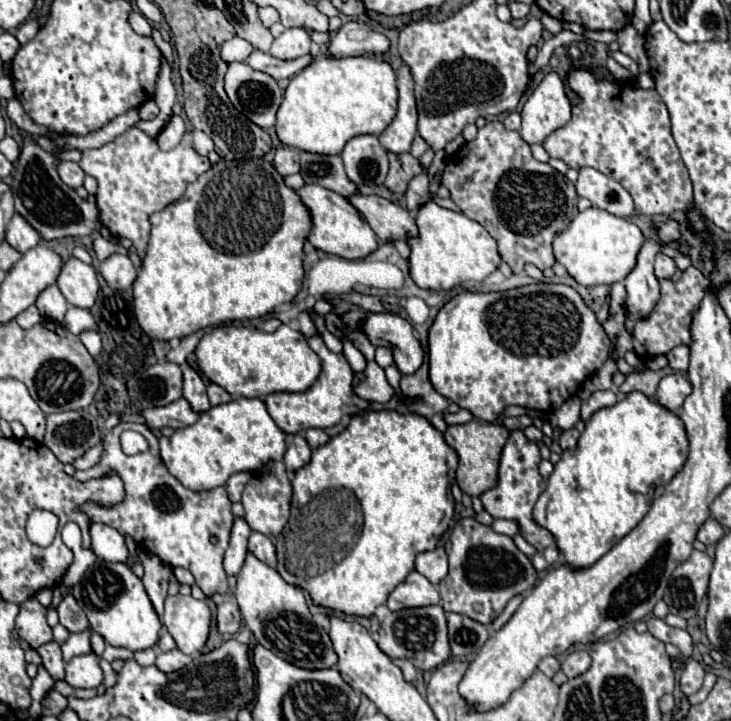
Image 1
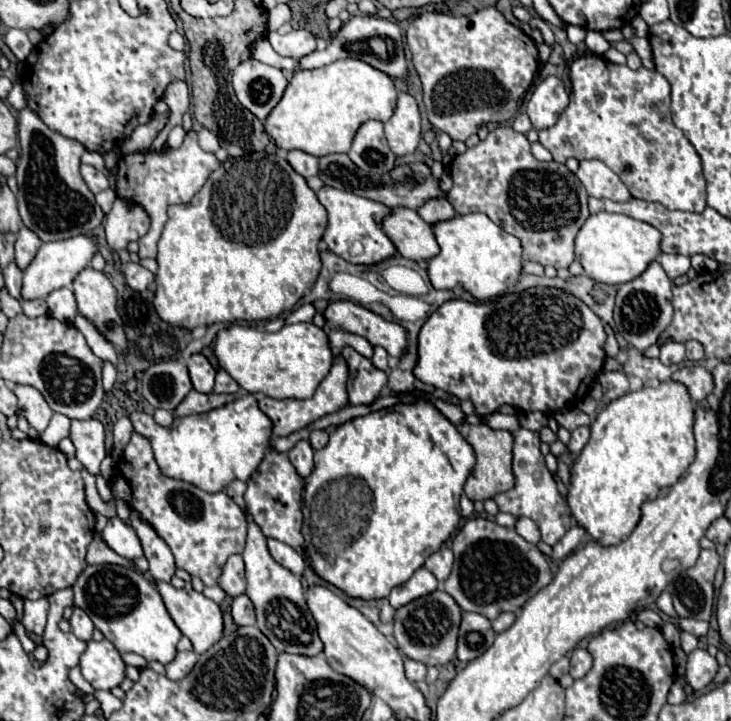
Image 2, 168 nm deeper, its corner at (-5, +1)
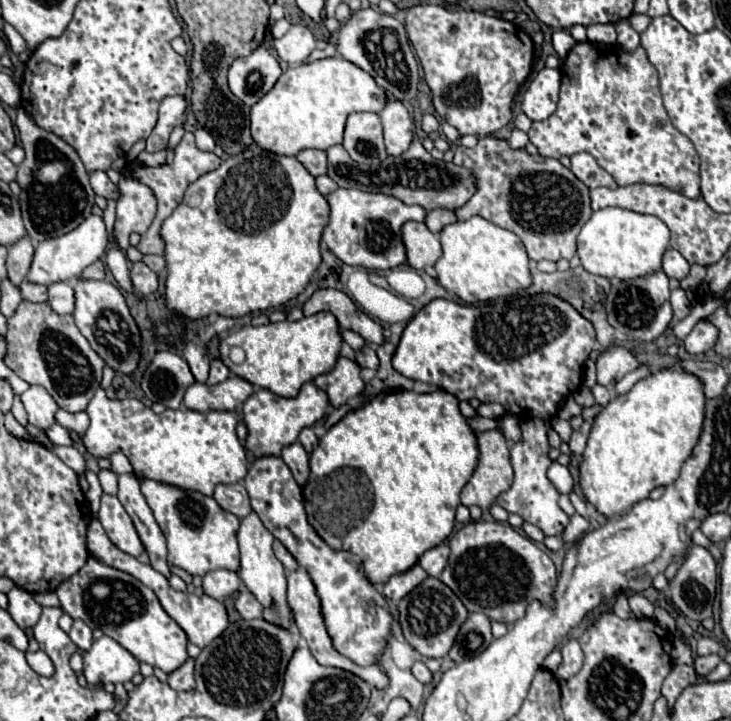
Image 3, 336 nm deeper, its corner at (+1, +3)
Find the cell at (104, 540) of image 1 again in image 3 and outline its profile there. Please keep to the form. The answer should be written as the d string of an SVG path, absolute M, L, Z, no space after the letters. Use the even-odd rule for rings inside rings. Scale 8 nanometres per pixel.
M102 494L102 504L100 504L100 514L98 520L102 522L108 538L126 554L140 556L144 552L144 544L138 538L138 532L122 508L120 500L110 494Z

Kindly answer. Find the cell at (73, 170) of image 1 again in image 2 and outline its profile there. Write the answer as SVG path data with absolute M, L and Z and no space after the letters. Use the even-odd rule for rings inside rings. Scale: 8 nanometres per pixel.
M80 164L80 176L84 178L86 186L96 194L104 188L108 188L108 178L104 176L104 172L96 170L94 166L88 166L88 164Z

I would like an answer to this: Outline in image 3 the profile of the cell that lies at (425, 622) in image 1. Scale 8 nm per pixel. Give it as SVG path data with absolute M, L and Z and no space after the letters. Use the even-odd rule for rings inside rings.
M428 576L410 594L406 594L398 602L398 610L400 610L400 626L404 632L404 638L422 656L428 656L428 658L444 658L448 654L460 626L468 616L468 610L458 600L458 596L446 584L442 584L442 580L432 576Z

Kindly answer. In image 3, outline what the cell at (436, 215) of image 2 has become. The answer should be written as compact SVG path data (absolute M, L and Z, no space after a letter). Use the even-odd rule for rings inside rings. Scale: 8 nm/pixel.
M430 210L426 216L426 226L434 234L438 234L444 226L454 224L454 222L456 222L456 216L452 210Z

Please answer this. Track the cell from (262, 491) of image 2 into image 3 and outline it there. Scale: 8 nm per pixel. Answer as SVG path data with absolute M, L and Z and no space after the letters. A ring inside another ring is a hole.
M264 456L254 460L244 480L252 510L260 516L260 520L274 534L274 538L278 538L290 550L296 562L310 574L316 586L316 594L320 598L320 612L328 636L332 638L334 650L338 650L342 656L350 658L358 666L376 664L382 658L382 652L392 636L392 614L386 598L366 578L362 560L352 552L330 548L314 532L314 528L310 528L304 510L302 488L296 484L292 472L280 458Z

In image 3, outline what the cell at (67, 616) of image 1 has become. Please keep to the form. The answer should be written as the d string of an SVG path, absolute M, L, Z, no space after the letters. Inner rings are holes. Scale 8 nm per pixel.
M74 620L74 626L70 630L70 638L78 646L78 650L82 650L82 652L86 652L92 646L92 642L94 642L92 630L82 620Z

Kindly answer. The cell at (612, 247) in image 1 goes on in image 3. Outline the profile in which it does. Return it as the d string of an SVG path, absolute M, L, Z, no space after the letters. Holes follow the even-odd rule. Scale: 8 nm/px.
M604 208L592 214L578 234L578 256L582 266L596 276L632 280L650 276L662 266L662 256L670 242L668 226L650 214L624 208Z

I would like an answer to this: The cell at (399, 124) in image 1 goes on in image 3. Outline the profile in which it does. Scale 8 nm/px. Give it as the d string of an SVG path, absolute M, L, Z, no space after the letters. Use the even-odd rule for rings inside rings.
M392 100L386 104L386 108L380 112L382 124L384 124L384 142L390 156L400 156L408 150L412 142L412 118L406 110L406 106L398 100Z

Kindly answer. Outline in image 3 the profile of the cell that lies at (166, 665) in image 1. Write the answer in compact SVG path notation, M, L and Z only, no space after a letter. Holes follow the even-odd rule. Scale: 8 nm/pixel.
M190 658L178 670L168 674L168 684L170 684L170 688L180 690L180 692L192 692L196 686L196 682L194 682L194 660Z

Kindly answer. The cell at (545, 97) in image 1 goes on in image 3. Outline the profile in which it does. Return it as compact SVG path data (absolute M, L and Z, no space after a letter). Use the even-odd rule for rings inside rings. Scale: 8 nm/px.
M542 68L530 82L522 98L522 112L530 120L546 120L556 110L558 88L560 88L560 70Z

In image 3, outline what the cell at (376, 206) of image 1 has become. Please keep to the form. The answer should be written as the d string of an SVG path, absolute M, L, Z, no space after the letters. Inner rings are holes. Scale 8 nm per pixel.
M406 222L402 228L408 264L416 270L424 270L434 266L436 260L442 256L440 240L420 222Z

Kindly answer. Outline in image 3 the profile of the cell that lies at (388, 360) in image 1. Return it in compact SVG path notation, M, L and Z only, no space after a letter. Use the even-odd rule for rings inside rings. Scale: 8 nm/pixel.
M364 346L362 350L358 350L354 360L356 360L356 364L360 368L374 368L374 370L378 368L378 356L376 356L376 352L370 346Z

